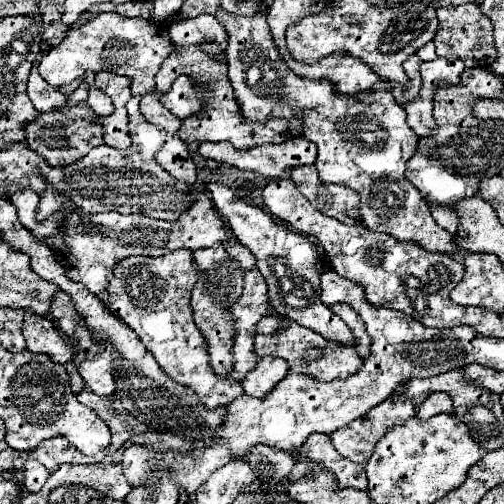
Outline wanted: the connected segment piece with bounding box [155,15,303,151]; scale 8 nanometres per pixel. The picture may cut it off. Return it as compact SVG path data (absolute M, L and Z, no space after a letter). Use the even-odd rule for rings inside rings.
M199 15L195 19L175 23L169 27L169 35L171 35L171 41L175 43L175 51L163 61L159 73L155 76L156 90L166 93L178 76L187 75L191 77L193 85L197 85L199 89L203 85L203 89L207 91L205 109L191 117L185 117L179 127L179 137L181 141L185 141L189 151L197 151L199 143L203 141L211 141L211 143L229 141L235 149L251 149L265 143L283 143L291 137L301 135L303 123L299 119L275 119L275 121L267 121L265 125L257 125L253 121L247 121L243 115L239 115L239 105L231 93L231 83L227 77L227 65L221 61L215 61L213 57L207 57L207 53L201 53L201 47L199 47L205 41L213 41L221 49L227 47L227 31L215 17Z

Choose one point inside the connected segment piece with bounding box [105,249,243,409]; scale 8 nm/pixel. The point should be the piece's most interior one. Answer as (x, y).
(152, 295)

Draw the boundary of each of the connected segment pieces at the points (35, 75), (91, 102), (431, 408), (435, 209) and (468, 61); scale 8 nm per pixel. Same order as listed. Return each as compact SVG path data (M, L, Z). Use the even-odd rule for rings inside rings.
M37 67L31 69L31 75L29 75L29 83L27 83L27 95L29 99L33 101L35 109L39 111L55 111L55 109L61 109L67 101L67 95L61 93L59 89L51 87L37 71Z
M87 73L83 81L89 83L89 99L87 99L87 105L89 105L97 115L101 115L101 117L111 115L111 113L113 113L113 103L111 103L111 99L109 99L101 89L95 87L95 83L93 83L93 73Z
M431 393L417 411L419 411L417 413L419 419L429 419L429 417L433 417L437 413L453 413L451 397L447 397L445 393Z
M429 205L431 207L431 215L433 219L443 227L447 229L449 233L455 233L457 225L459 225L459 217L455 217L455 211L445 207L445 205Z
M467 3L459 7L441 7L437 9L439 31L435 35L436 52L441 57L457 56L464 61L466 67L491 65L497 59L497 51L493 47L493 25L487 15L481 13L479 5Z

